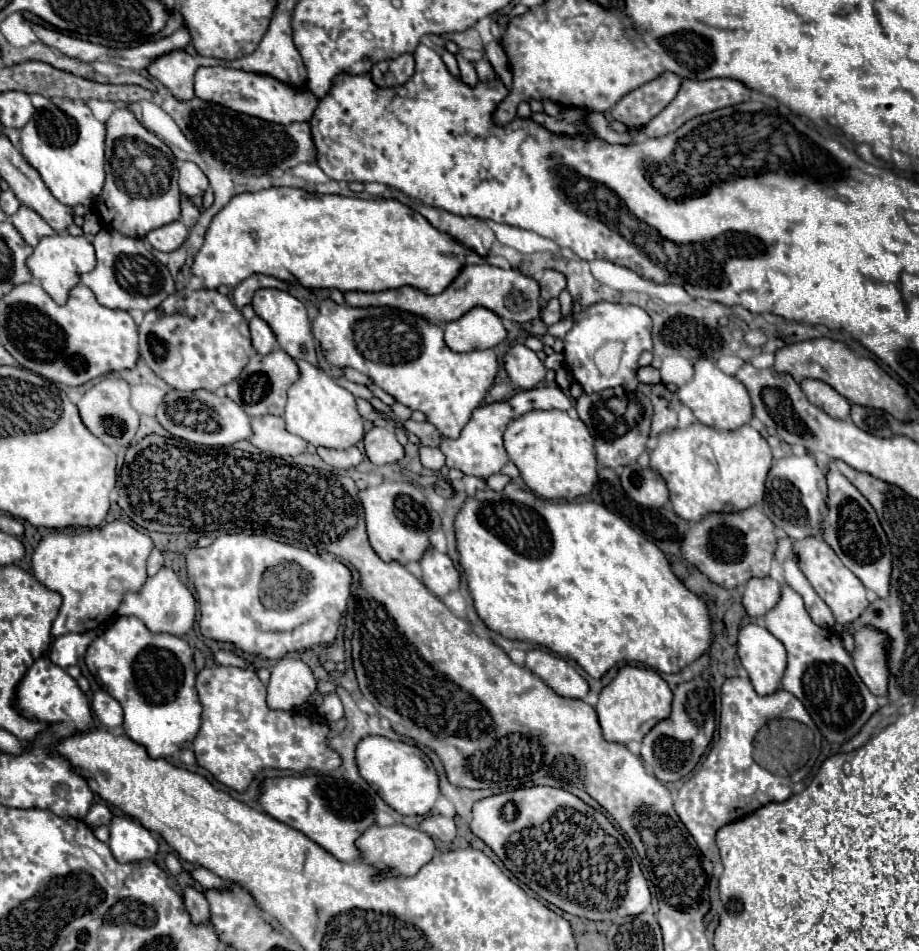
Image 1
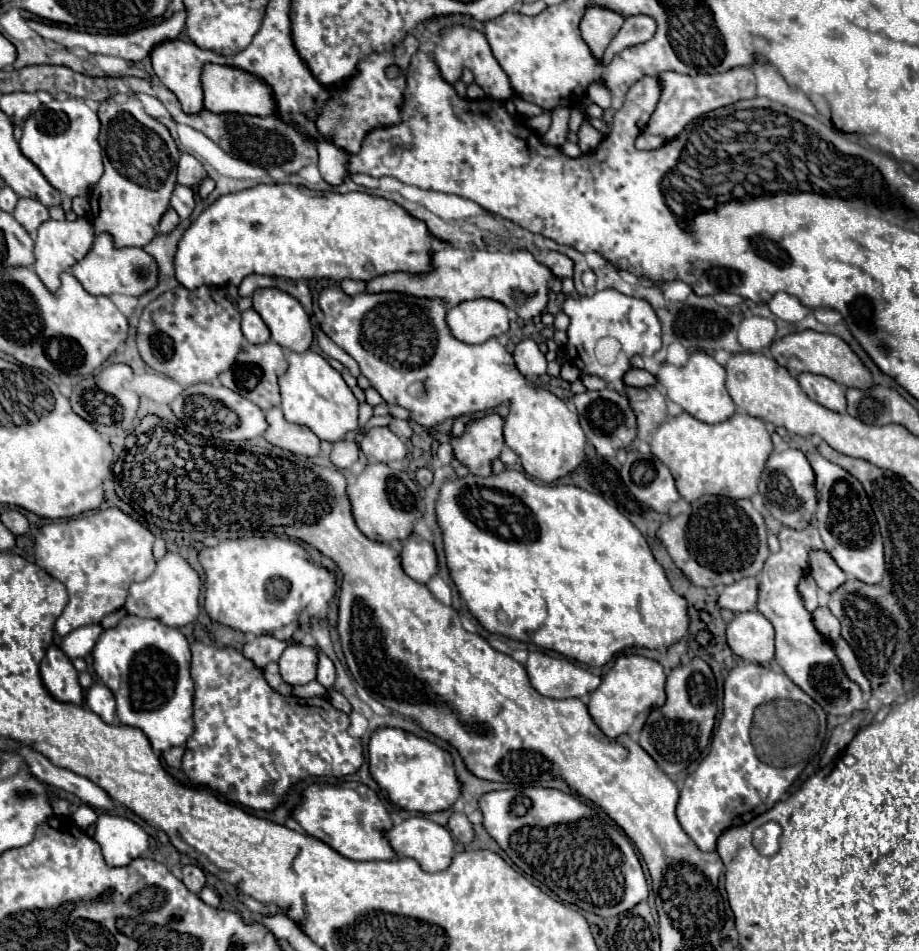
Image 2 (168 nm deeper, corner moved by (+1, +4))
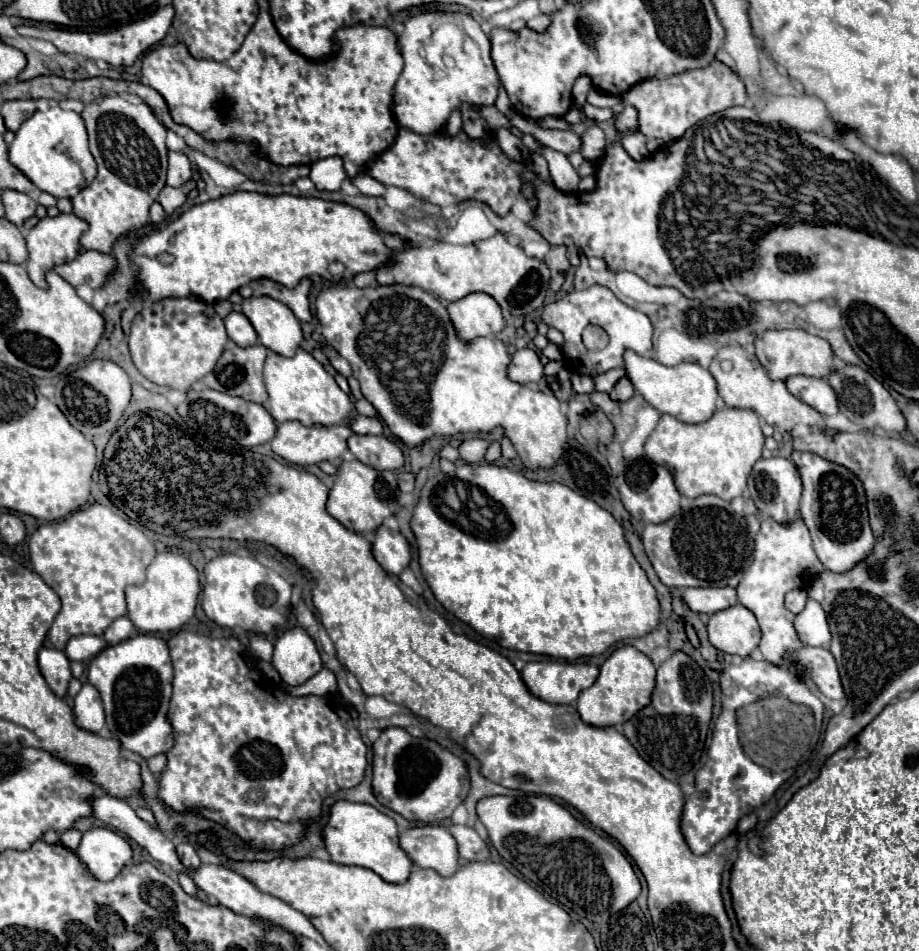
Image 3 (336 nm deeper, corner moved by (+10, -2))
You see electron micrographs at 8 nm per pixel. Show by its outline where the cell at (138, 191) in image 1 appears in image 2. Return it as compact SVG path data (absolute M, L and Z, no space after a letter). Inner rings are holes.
M107 98L99 104L97 116L101 120L101 132L99 132L99 144L103 148L103 164L105 164L105 174L93 188L89 202L91 202L91 212L89 220L95 228L95 234L111 234L113 244L117 248L127 248L127 246L145 246L153 240L157 224L165 210L169 208L169 198L177 182L177 146L167 130L165 124L159 120L151 118L143 104L137 98L129 98L125 102L117 102L115 98Z

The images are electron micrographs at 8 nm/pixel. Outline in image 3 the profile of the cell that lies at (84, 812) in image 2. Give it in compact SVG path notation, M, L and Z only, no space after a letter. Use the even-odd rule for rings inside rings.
M70 828L60 834L60 844L64 844L70 850L76 850L80 844L80 838L82 838L82 832L78 828Z

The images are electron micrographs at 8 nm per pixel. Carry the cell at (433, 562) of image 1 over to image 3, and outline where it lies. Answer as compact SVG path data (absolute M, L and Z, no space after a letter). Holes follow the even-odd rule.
M380 526L376 530L372 554L386 572L396 574L396 576L404 572L412 560L412 550L410 550L408 540L400 532L388 530L386 526Z

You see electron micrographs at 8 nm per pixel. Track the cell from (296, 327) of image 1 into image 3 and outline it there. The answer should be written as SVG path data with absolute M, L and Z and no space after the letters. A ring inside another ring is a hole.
M254 296L242 302L242 312L258 332L260 344L280 356L294 356L302 342L302 328L286 304L270 296Z

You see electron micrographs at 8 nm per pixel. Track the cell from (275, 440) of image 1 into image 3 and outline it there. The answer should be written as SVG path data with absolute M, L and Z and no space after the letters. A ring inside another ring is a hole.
M280 422L276 424L276 434L270 440L272 452L282 456L286 462L296 464L296 466L308 466L308 464L318 464L322 460L330 460L334 464L340 464L342 454L348 450L348 438L352 436L353 431L349 426L341 424L328 428L306 428L300 422Z

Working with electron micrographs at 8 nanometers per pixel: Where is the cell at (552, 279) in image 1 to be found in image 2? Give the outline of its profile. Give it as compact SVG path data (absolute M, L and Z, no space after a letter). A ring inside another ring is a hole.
M549 252L543 264L553 270L553 276L559 276L559 278L573 276L573 260L561 252Z

